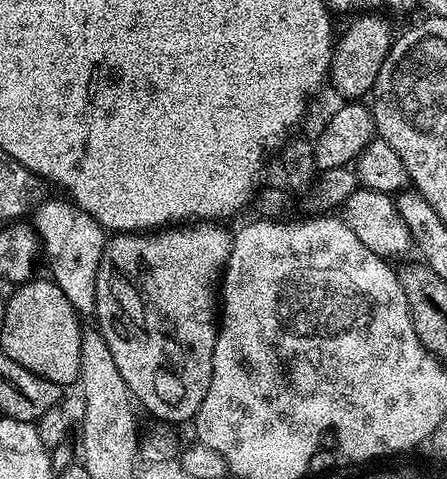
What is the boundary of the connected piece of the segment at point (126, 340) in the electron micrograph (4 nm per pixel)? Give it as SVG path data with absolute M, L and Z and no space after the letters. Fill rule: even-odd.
M196 222L191 226L169 226L155 234L141 234L138 232L122 232L113 235L104 245L104 260L100 263L100 274L96 279L96 311L95 317L100 318L98 329L104 336L114 361L118 364L126 386L138 401L139 407L145 408L152 416L165 420L165 425L180 424L183 420L191 421L196 411L202 406L206 398L206 390L210 390L210 378L214 366L214 346L218 331L218 293L222 288L224 270L228 267L230 250L232 249L231 231L224 229L220 222Z

